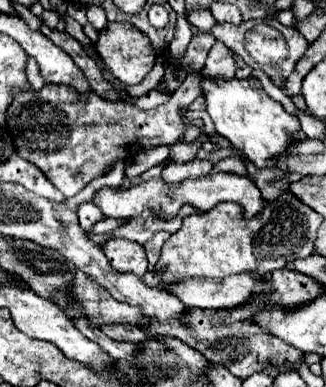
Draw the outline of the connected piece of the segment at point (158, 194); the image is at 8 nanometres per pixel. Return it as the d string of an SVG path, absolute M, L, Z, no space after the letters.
M216 174L216 176L200 176L200 178L186 178L184 182L178 184L164 184L164 180L152 178L148 182L142 182L134 188L128 190L120 190L120 188L104 188L96 194L94 204L100 206L100 210L104 212L106 218L136 218L140 216L144 210L156 210L156 214L160 218L172 218L176 216L176 212L184 206L190 204L202 212L212 210L218 202L238 202L244 208L244 216L254 216L256 212L262 210L264 200L260 196L260 190L256 188L254 182L250 182L244 176L236 176L236 174Z

